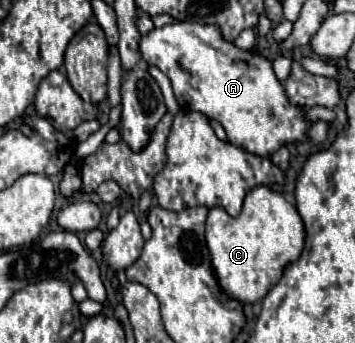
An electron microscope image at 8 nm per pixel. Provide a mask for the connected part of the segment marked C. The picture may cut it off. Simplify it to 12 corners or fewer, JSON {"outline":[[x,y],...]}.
{"outline":[[258,186],[240,216],[208,212],[220,290],[264,298],[304,248],[304,224]]}

